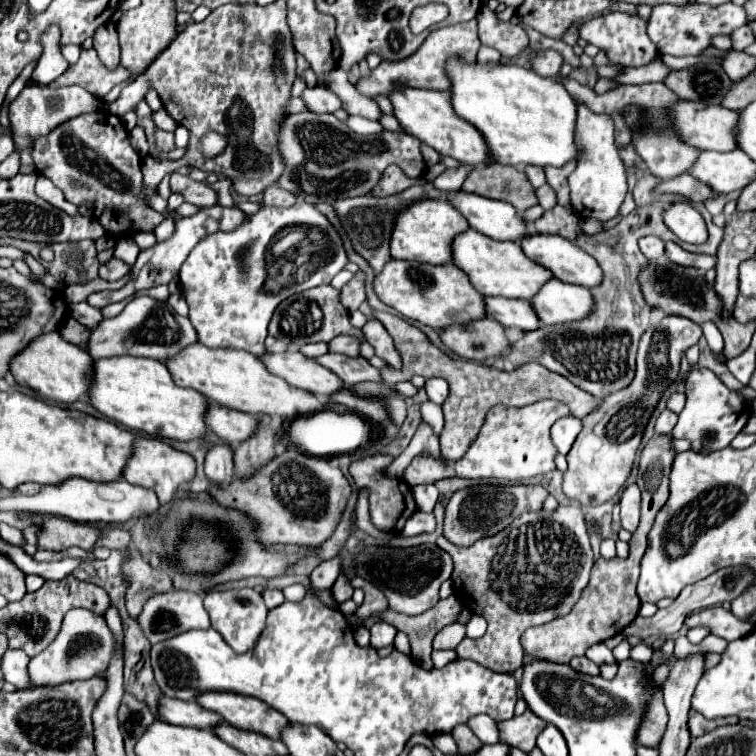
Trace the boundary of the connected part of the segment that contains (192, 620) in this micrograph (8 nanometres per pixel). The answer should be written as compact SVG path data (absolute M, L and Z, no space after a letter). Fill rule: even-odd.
M169 590L169 592L153 594L143 604L143 610L137 616L137 622L139 622L145 638L151 644L163 642L163 640L173 638L173 636L177 636L181 632L187 632L187 630L205 630L205 628L211 626L207 610L201 606L201 598L197 594L185 592L185 590Z

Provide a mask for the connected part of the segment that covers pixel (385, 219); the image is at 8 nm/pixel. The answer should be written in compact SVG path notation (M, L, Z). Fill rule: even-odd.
M431 182L411 186L403 190L401 194L387 196L387 198L375 198L375 196L357 196L357 198L339 198L333 202L333 208L337 212L337 218L341 220L343 228L347 230L347 236L353 242L353 250L363 256L375 272L383 270L383 266L391 260L389 254L389 238L391 238L391 226L395 220L395 214L403 210L407 204L419 200L419 198L443 198L445 194L431 186Z

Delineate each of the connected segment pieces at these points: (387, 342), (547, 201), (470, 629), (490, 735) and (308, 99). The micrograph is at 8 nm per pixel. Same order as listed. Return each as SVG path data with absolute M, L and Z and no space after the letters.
M371 318L371 320L361 328L361 332L363 332L365 340L373 346L375 354L377 354L381 360L385 360L385 362L391 364L391 366L399 366L399 354L397 354L397 350L395 350L395 346L393 346L393 340L391 340L391 336L387 334L385 326L383 326L379 320Z
M547 184L541 186L541 188L537 188L535 194L537 194L537 198L539 198L539 206L541 206L543 210L551 210L551 208L557 204L555 192L553 192L551 186L547 186Z
M473 614L471 616L471 620L467 622L467 638L481 638L483 634L485 634L485 628L487 628L487 622L485 622L485 618L481 618L481 616L477 616L477 614Z
M477 714L475 718L469 718L469 720L467 720L467 726L473 730L473 734L475 734L483 744L497 744L497 742L499 742L497 724L495 724L487 714Z
M325 87L305 88L301 92L301 100L311 112L335 112L341 109L341 100Z

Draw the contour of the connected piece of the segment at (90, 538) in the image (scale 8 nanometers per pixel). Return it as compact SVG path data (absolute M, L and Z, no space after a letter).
M45 516L41 530L37 532L37 548L47 552L63 552L73 546L79 546L85 552L89 552L95 548L95 542L99 538L101 538L99 528L54 516Z

